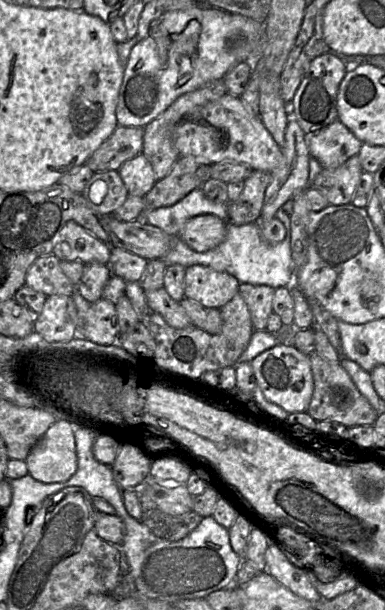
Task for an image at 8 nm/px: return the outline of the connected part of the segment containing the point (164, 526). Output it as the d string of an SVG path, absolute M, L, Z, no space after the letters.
M143 486L136 490L138 491L138 499L142 512L140 521L160 539L169 542L179 541L188 536L202 522L203 517L193 511L177 516L166 514L159 509L156 503L148 496L148 493L143 491Z

